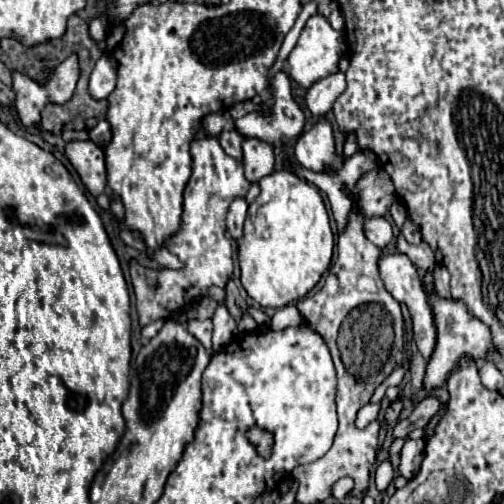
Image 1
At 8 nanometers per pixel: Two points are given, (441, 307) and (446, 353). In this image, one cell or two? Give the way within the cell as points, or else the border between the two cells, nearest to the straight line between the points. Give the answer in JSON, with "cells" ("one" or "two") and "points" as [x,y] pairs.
{"cells":"one","points":[[442,330]]}

